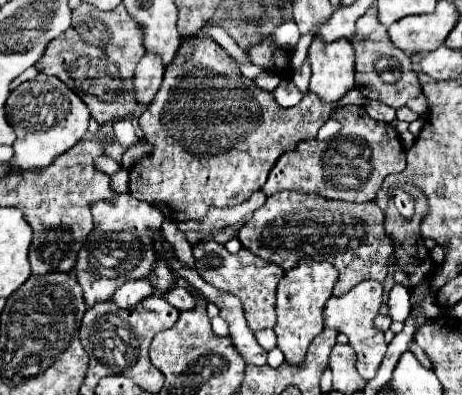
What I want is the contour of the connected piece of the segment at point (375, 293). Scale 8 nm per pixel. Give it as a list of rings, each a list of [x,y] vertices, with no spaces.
[[[361,281],[349,293],[345,293],[341,297],[331,297],[323,311],[325,327],[337,329],[339,333],[345,333],[349,337],[349,345],[353,345],[353,349],[357,353],[357,371],[365,379],[373,379],[377,375],[377,369],[379,369],[379,365],[385,357],[385,349],[387,349],[383,331],[379,331],[373,323],[375,317],[379,315],[381,301],[383,301],[383,285],[377,281]]]

